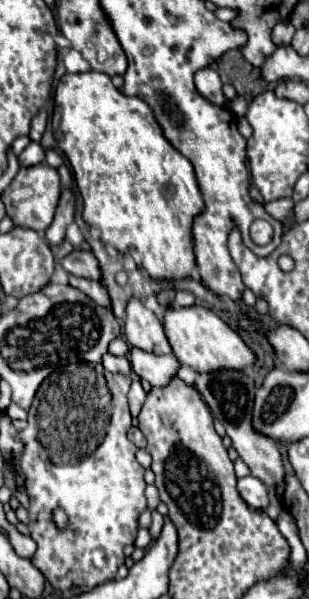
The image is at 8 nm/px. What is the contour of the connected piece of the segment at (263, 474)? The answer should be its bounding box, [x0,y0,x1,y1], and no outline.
[195,369,283,520]

